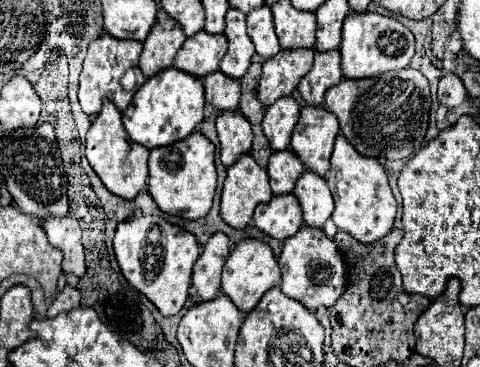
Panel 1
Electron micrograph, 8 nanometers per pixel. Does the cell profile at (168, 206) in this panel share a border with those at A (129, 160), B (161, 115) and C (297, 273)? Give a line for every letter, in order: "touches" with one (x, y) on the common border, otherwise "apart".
A: touches (148, 169)
B: touches (175, 141)
C: apart

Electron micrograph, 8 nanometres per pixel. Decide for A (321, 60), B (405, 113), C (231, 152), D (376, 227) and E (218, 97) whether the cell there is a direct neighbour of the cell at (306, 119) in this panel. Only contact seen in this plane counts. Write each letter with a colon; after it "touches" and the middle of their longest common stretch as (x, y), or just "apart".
A: touches (315, 105)
B: touches (335, 116)
C: apart
D: touches (331, 154)
E: apart

